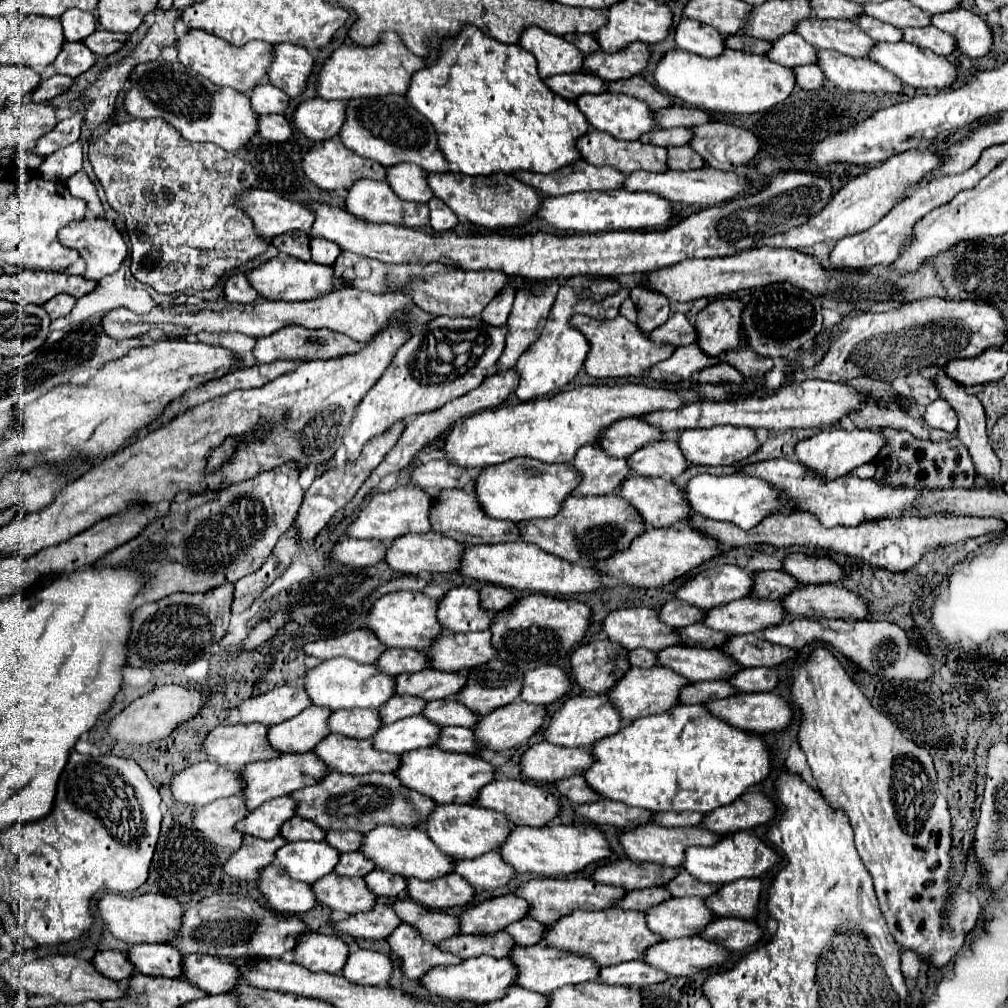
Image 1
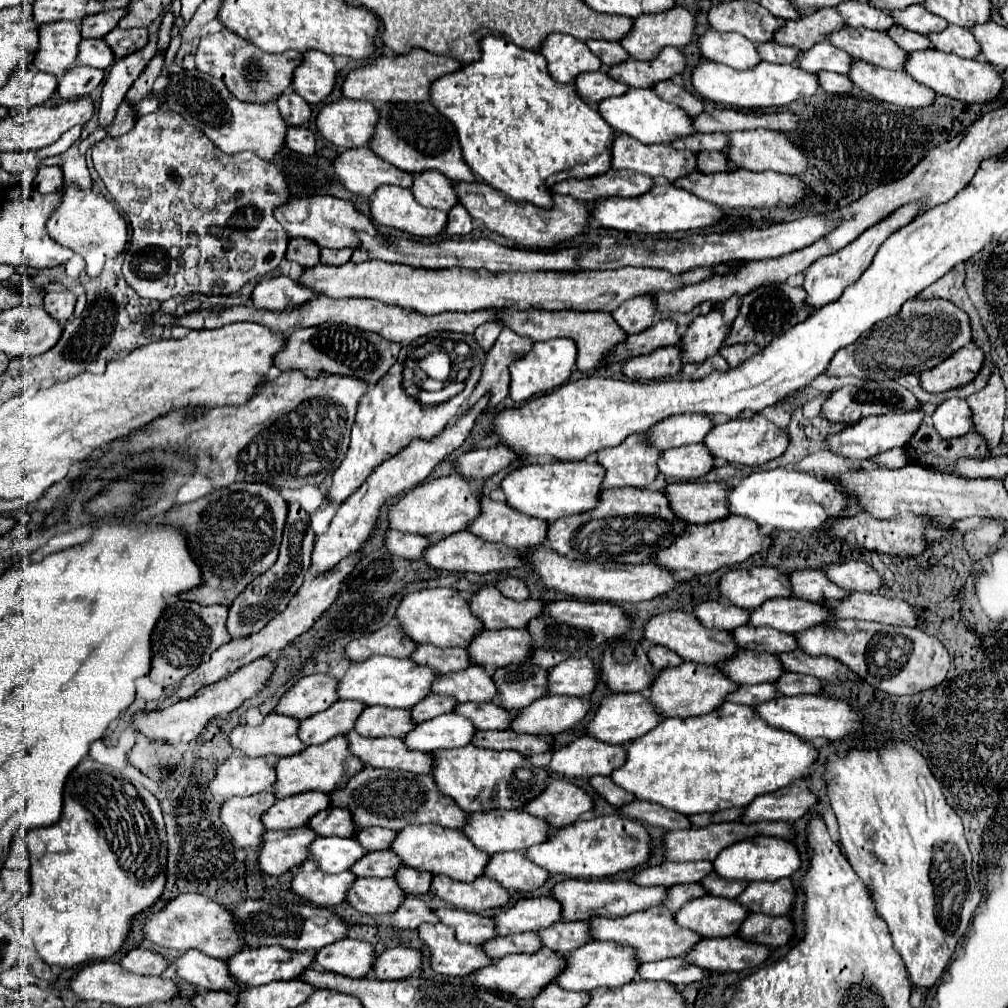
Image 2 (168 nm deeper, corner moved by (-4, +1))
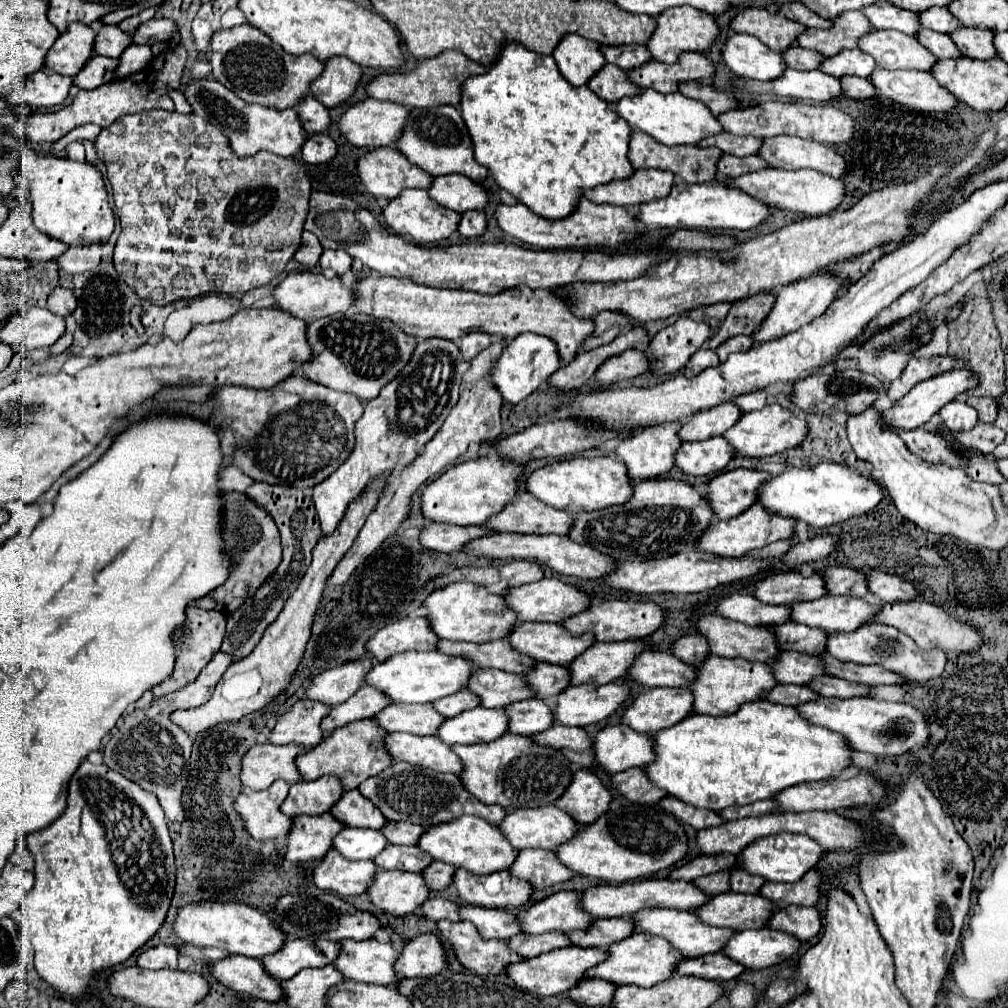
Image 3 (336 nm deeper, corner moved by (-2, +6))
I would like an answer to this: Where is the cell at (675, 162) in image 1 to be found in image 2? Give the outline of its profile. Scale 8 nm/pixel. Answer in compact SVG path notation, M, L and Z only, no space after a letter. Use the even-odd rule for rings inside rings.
M700 151L700 153L696 153L696 157L698 157L696 169L702 173L714 173L714 171L728 169L726 155L722 155L718 151Z

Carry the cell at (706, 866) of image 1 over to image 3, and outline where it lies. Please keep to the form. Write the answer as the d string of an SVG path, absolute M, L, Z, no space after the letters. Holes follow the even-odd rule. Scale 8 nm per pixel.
M776 834L772 838L760 838L740 854L738 864L744 862L744 870L750 874L758 874L770 882L798 882L808 870L816 866L816 862L826 854L826 850L812 838L800 834Z

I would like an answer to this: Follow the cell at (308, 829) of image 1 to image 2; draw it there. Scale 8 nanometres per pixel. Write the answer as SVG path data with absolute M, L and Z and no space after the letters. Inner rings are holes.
M332 807L316 813L306 825L320 837L352 837L356 831L354 823L350 823L350 813Z

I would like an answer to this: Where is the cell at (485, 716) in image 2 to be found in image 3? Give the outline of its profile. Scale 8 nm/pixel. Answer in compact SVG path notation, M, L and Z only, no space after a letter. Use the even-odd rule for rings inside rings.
M538 698L528 702L516 702L516 706L506 708L510 716L510 732L514 734L540 734L554 726L552 710Z

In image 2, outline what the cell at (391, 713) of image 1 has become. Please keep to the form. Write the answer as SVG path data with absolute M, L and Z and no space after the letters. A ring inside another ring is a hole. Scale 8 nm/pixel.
M428 695L424 697L422 701L418 701L412 709L410 709L410 717L414 723L422 723L426 719L432 719L436 715L442 715L442 713L452 713L456 705L456 699L448 697L448 695Z

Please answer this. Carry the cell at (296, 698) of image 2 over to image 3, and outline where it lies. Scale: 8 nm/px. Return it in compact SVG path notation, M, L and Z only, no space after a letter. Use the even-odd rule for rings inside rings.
M372 658L346 662L342 666L330 668L314 678L308 688L308 698L336 706L346 702L364 684L366 674L372 670Z

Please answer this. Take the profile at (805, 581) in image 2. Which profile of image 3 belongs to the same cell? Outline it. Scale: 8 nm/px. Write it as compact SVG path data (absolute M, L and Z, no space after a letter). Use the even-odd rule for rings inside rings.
M834 566L834 568L826 568L824 578L826 578L828 594L832 596L856 596L856 586L860 598L868 594L868 580L866 574L860 570Z

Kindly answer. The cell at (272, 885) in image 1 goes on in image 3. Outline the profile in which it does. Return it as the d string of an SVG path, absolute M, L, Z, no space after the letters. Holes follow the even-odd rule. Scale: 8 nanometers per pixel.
M330 850L314 870L314 884L336 896L364 894L376 878L378 866L374 860L346 860L338 850Z

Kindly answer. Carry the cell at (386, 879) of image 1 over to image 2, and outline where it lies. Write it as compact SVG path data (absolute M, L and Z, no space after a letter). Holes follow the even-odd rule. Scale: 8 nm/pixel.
M400 867L394 875L396 883L402 887L406 895L422 895L430 889L432 875L426 871L414 871L410 867Z

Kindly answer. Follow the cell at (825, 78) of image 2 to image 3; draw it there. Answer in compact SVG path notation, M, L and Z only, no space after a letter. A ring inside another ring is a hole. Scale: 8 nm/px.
M842 78L842 88L846 90L846 96L854 100L868 100L878 96L878 90L874 88L874 84L864 78Z

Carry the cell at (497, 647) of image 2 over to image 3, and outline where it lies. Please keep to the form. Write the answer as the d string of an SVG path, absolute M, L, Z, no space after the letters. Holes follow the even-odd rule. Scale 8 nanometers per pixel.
M522 622L508 636L512 646L522 654L538 658L548 664L568 664L586 652L596 640L590 632L572 636L560 624L548 622Z

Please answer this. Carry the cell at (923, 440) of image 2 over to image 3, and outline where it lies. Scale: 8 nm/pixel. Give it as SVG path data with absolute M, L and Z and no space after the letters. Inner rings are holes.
M978 424L972 432L954 434L956 442L964 442L964 446L972 446L982 454L990 454L1000 442L1006 440L1006 432L996 428L994 424Z

